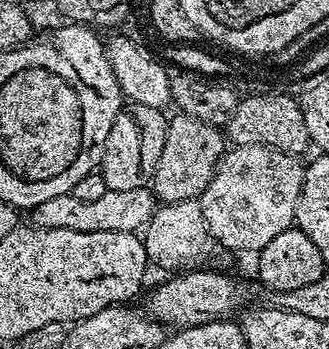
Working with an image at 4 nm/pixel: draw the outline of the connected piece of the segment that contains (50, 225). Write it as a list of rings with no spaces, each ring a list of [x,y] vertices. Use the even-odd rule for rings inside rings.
[[[150,188],[133,191],[113,191],[108,189],[101,199],[94,203],[81,203],[73,194],[53,195],[53,199],[45,199],[45,203],[37,203],[30,210],[29,221],[37,229],[64,229],[65,231],[121,231],[138,234],[155,214],[157,198]]]

